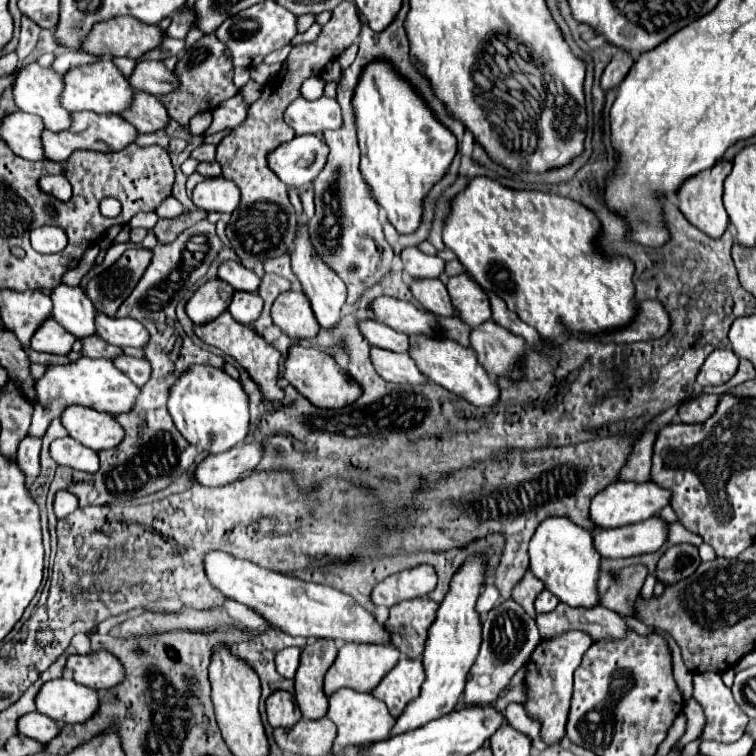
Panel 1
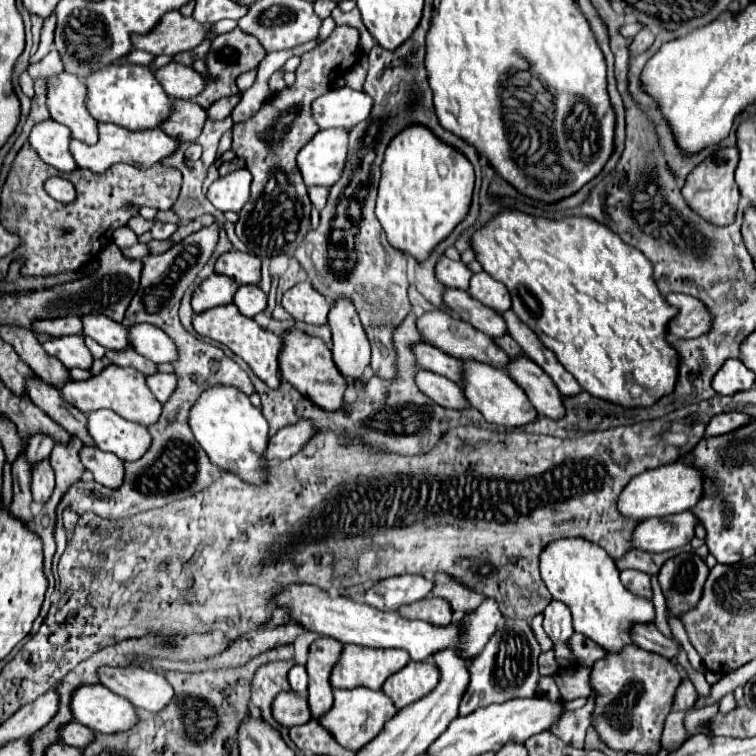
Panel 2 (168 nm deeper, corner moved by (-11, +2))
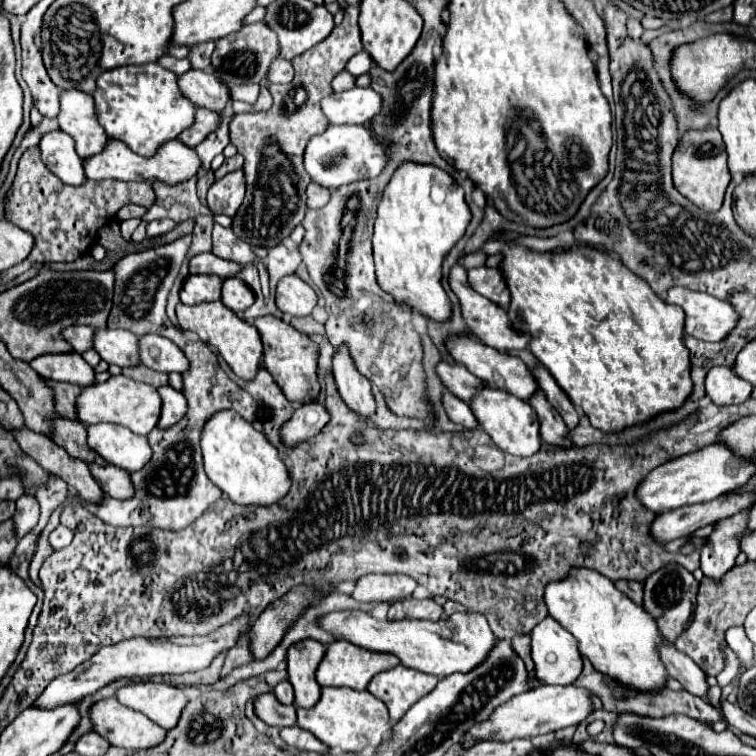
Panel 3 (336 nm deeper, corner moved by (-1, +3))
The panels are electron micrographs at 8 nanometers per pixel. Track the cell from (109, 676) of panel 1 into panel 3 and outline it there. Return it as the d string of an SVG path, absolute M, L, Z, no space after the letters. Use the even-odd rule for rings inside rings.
M131 681L127 687L117 691L117 699L127 707L145 713L153 723L167 731L177 725L177 717L181 717L187 705L187 697L179 687L151 681Z

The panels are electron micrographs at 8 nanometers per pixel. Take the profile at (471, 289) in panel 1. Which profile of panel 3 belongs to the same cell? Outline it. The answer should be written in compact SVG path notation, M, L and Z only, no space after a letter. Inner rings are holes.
M499 267L469 269L469 283L483 297L491 299L493 303L497 303L497 305L501 305L505 309L509 307L511 293L509 293L505 275L503 275L503 271Z

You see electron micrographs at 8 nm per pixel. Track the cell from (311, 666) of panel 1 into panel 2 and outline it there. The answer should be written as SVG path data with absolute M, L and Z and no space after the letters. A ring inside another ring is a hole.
M317 638L309 648L307 674L309 674L309 708L313 718L321 718L333 706L333 688L329 676L341 656L343 644L335 638Z

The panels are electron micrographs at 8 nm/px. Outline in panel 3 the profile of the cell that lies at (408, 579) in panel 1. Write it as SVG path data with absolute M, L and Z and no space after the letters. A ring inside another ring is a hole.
M363 575L357 581L357 587L351 597L363 603L405 599L411 597L415 587L417 583L409 575Z

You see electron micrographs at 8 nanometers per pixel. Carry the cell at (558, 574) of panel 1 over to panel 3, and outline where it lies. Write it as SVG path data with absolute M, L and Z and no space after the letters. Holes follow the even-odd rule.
M573 569L567 579L547 585L545 603L549 615L577 639L581 655L587 657L599 673L639 693L661 693L667 687L669 673L659 657L659 647L665 639L657 623L641 605L635 605L627 595L615 589L611 579L591 569Z

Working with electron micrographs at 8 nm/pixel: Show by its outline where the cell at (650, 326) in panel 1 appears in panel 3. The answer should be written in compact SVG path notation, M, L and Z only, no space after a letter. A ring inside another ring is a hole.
M671 287L665 301L671 305L679 305L685 311L685 333L695 339L721 341L739 321L733 305L727 305L725 301L701 291Z

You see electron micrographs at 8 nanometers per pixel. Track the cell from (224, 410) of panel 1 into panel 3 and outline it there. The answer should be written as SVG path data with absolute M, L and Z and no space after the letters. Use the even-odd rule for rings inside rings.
M235 411L215 413L203 427L201 449L207 477L237 505L275 505L289 493L291 477L279 451Z

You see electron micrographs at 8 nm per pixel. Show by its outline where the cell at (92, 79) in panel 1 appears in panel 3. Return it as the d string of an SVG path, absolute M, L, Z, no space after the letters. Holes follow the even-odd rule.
M149 63L149 65L127 65L101 73L97 89L93 93L99 121L111 139L123 141L135 153L153 157L165 141L173 141L181 131L189 129L195 121L195 103L185 99L177 85L179 75Z

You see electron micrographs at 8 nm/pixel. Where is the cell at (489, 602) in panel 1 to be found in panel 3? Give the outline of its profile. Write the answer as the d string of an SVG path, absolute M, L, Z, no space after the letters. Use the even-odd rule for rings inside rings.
M335 611L321 619L321 627L331 631L337 639L343 637L369 651L393 653L405 667L435 675L439 679L451 673L473 671L477 665L481 665L481 661L485 661L485 657L489 657L489 649L495 645L495 635L481 613L455 613L447 621L431 623L417 619L377 621L363 611Z

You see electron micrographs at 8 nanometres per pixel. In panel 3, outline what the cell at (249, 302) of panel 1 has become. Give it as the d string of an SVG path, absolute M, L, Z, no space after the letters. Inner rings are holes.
M227 277L227 279L223 281L221 301L223 301L225 307L229 307L231 311L239 313L239 311L245 311L247 307L253 305L255 295L253 295L253 291L251 291L239 277Z

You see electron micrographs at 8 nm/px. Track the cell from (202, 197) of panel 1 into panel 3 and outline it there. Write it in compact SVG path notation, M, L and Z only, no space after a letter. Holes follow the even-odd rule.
M233 171L211 185L207 193L207 205L215 215L223 213L223 215L233 217L237 209L241 207L243 197L245 197L243 171Z

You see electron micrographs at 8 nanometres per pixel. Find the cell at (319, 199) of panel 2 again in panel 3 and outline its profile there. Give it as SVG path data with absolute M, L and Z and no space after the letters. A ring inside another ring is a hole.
M311 183L307 187L307 207L309 209L323 207L329 201L329 197L331 197L331 191L325 189L325 187L321 187L321 185L317 185L317 183Z

